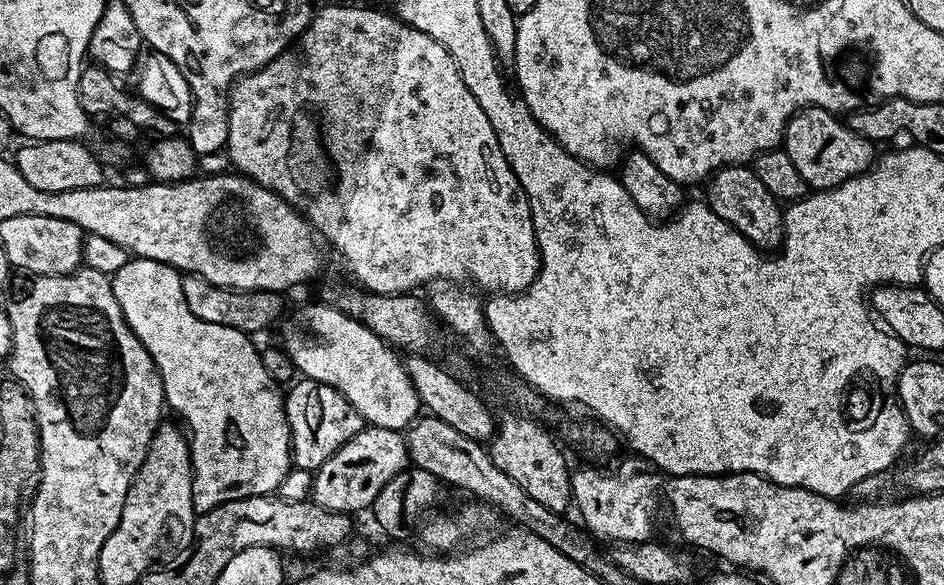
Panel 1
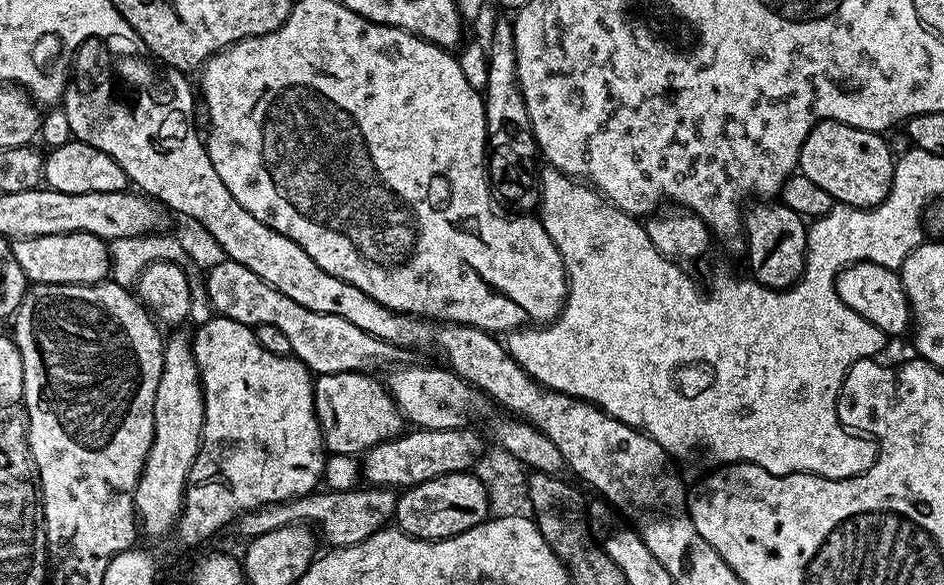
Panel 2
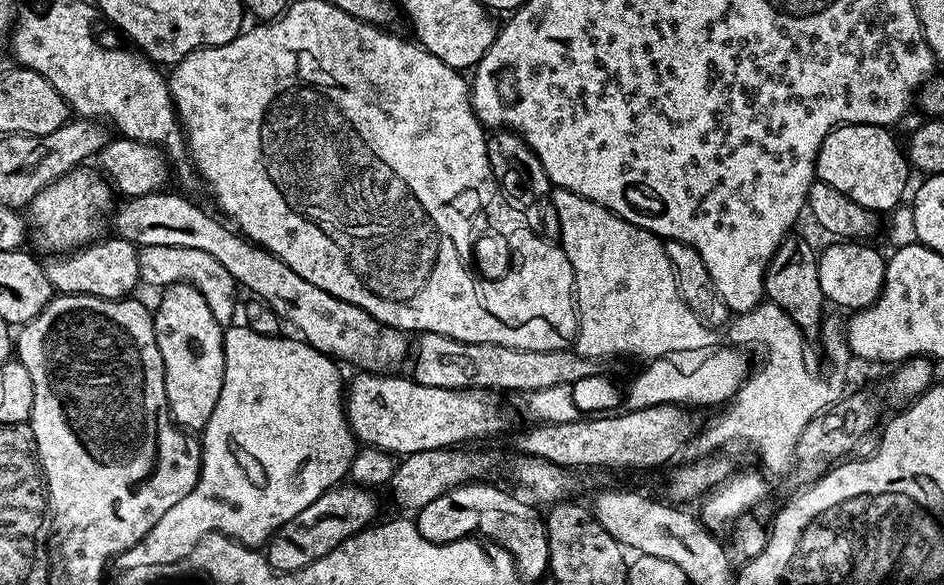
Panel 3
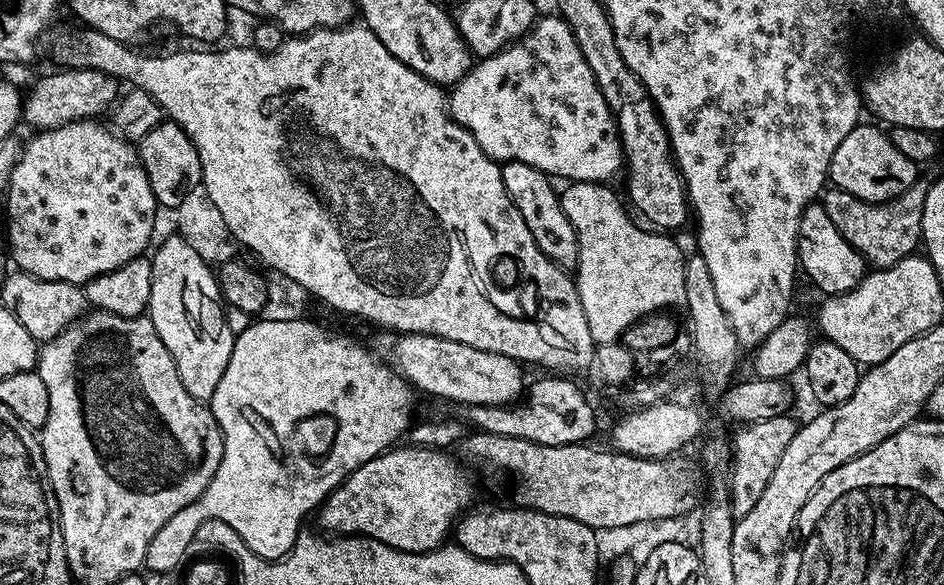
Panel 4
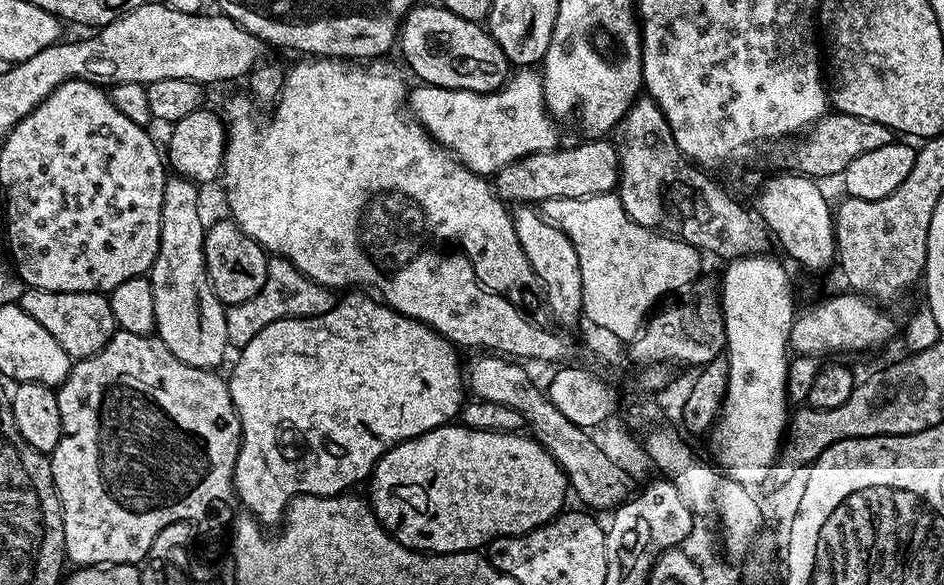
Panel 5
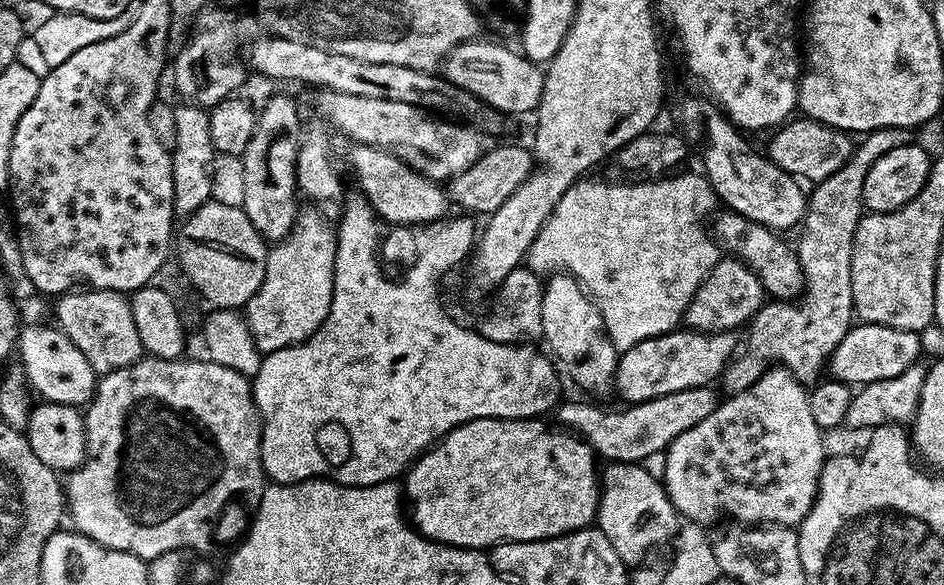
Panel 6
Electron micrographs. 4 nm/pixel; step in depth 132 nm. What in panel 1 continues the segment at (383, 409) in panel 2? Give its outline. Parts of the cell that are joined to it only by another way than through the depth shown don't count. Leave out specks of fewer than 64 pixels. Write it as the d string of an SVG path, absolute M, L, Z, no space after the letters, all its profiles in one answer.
M297 379L287 389L284 408L288 411L288 425L292 435L292 462L297 469L302 471L315 473L316 469L322 467L343 444L350 442L350 438L354 438L354 434L358 434L366 427L362 414L358 414L358 410L354 410L354 406L350 406L350 402L346 402L343 394L334 390L334 386L320 384L317 380Z

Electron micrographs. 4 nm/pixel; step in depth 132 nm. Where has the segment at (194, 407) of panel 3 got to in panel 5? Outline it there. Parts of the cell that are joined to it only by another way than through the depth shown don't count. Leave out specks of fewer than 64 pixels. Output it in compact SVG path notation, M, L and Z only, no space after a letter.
M175 174L169 175L164 182L164 193L162 194L162 230L160 231L160 245L158 246L158 254L152 263L152 271L150 279L152 281L152 293L154 294L154 314L156 315L155 335L160 337L160 341L168 347L170 354L174 354L174 358L178 358L182 362L186 362L195 368L207 368L209 370L219 369L220 363L224 360L224 355L230 352L228 335L226 334L226 308L216 297L216 291L212 289L212 283L208 280L208 271L204 265L204 234L206 231L205 217L200 213L200 188L193 184L184 176Z

